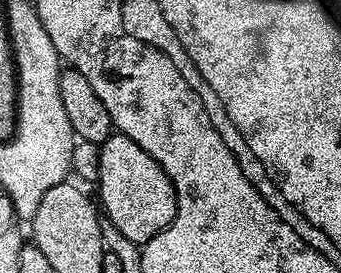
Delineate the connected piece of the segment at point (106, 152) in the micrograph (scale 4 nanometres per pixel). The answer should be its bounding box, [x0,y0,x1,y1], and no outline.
[96,133,177,244]

